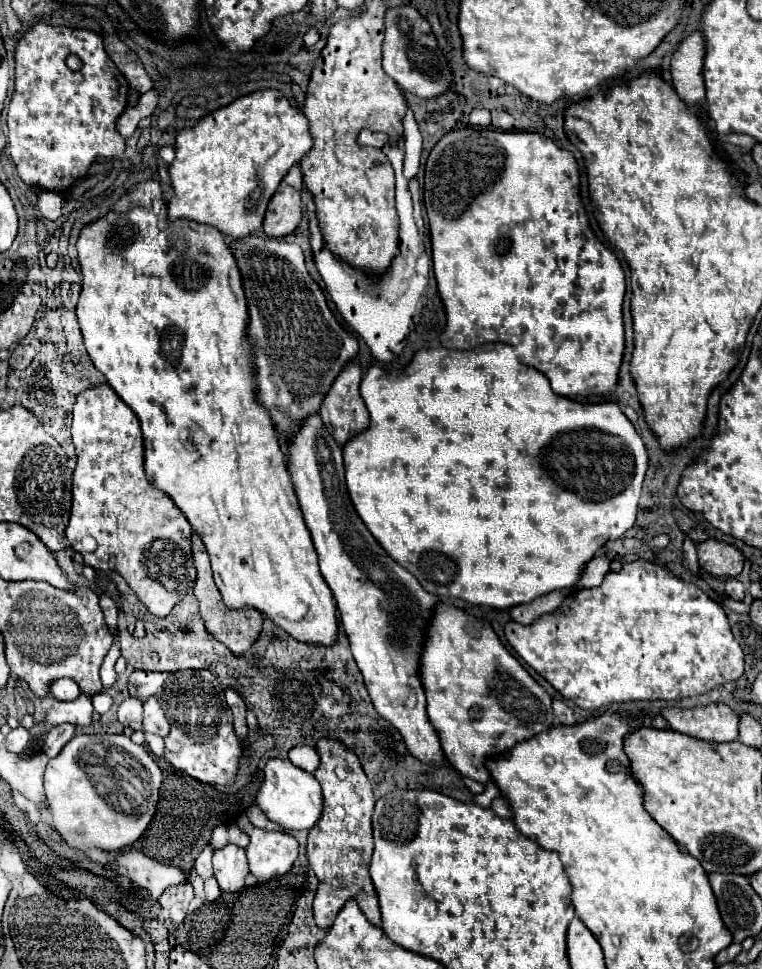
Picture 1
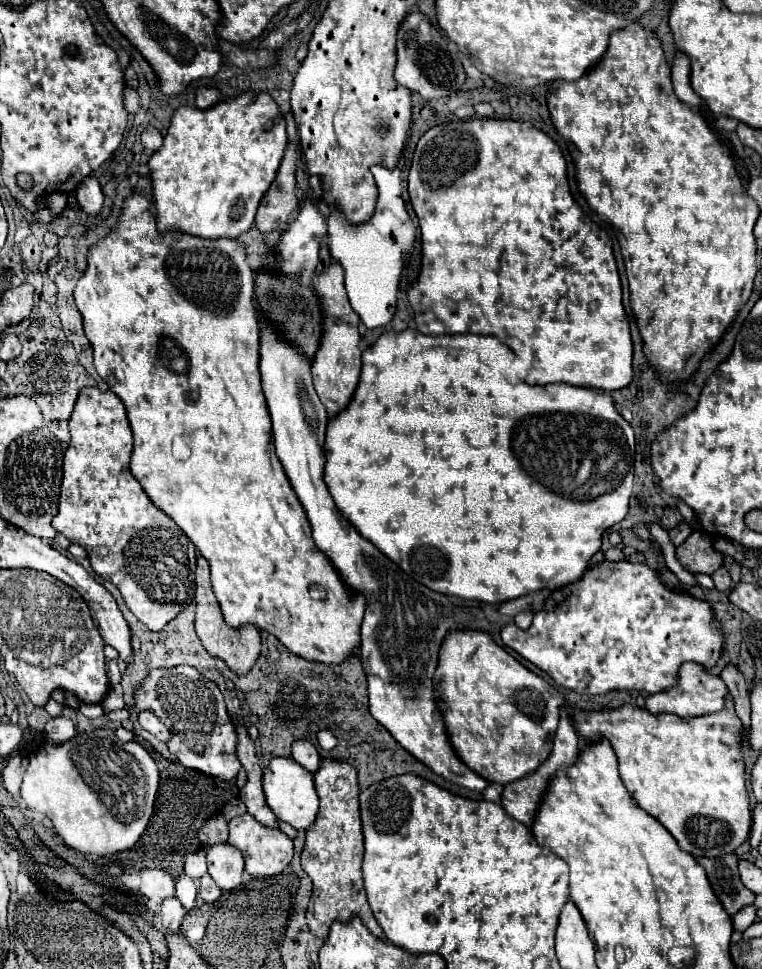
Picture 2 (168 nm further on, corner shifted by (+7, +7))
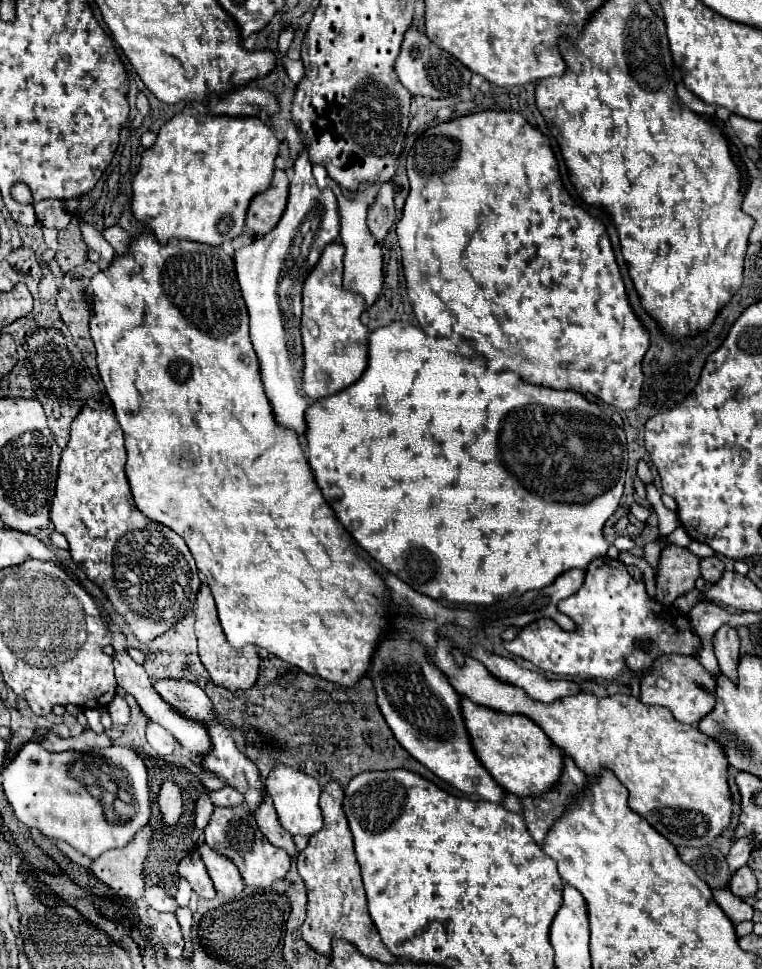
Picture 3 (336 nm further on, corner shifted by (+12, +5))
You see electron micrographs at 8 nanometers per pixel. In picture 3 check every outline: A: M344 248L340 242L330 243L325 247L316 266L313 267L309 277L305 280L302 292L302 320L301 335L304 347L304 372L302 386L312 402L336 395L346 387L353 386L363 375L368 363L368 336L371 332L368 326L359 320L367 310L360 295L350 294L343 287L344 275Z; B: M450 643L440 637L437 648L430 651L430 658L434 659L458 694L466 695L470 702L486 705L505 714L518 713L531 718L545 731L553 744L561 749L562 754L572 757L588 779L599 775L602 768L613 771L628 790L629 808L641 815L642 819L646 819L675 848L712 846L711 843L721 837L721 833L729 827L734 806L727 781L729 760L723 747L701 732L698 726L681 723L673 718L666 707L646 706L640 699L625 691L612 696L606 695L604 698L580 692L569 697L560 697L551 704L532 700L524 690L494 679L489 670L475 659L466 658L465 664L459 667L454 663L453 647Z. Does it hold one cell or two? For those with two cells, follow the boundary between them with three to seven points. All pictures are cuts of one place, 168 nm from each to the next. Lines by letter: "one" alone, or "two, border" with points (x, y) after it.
A: one
B: one

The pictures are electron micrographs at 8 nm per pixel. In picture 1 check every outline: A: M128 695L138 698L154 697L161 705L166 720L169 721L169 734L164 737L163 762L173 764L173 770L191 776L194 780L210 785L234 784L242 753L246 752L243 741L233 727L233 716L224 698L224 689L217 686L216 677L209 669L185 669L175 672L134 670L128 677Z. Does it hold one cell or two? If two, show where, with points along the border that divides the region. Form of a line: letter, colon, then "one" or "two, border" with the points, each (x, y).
A: one

